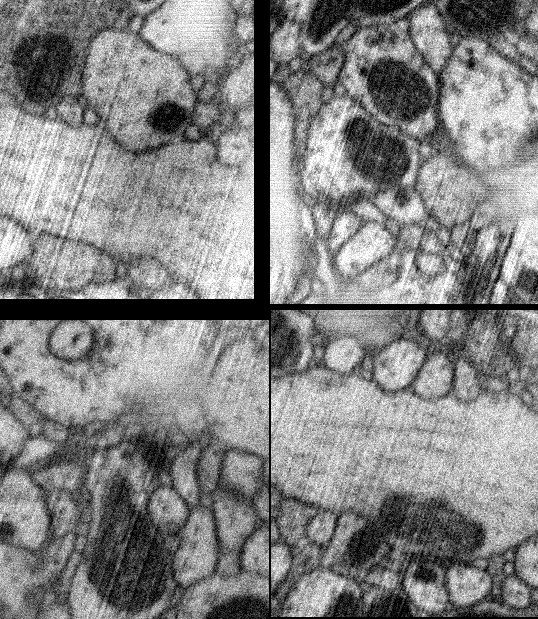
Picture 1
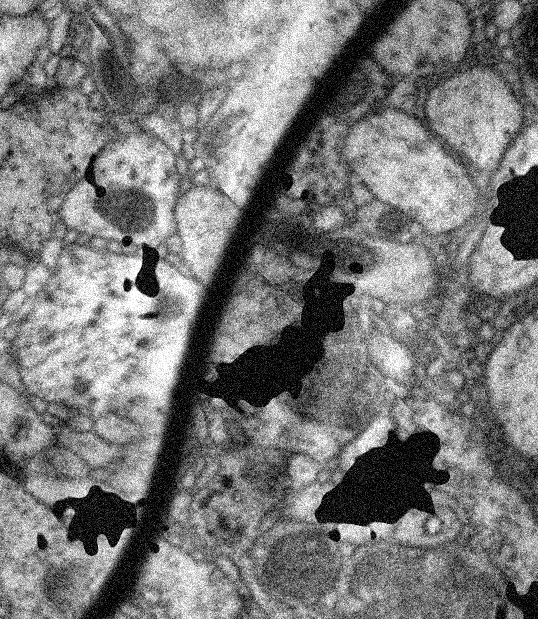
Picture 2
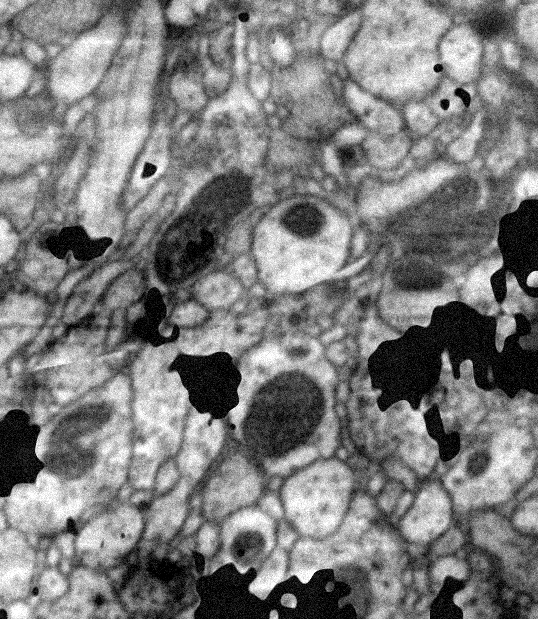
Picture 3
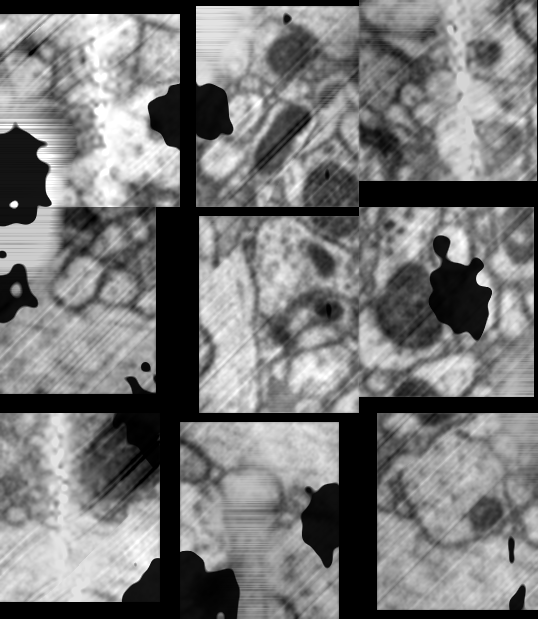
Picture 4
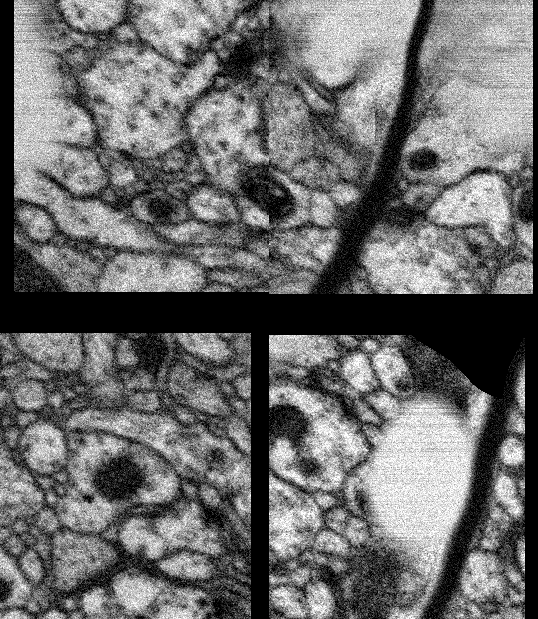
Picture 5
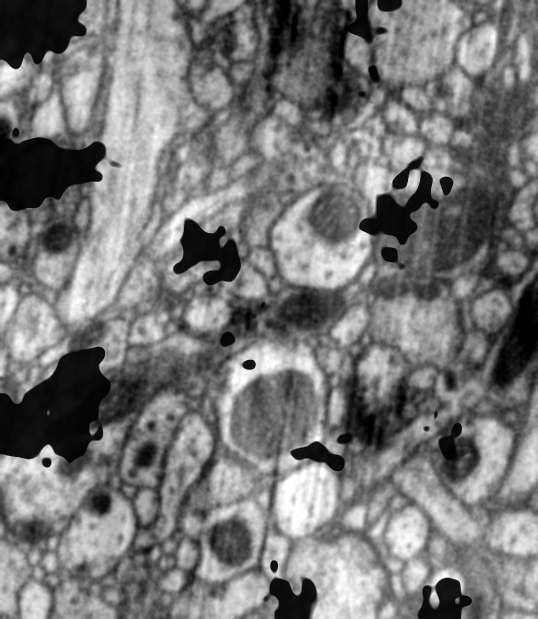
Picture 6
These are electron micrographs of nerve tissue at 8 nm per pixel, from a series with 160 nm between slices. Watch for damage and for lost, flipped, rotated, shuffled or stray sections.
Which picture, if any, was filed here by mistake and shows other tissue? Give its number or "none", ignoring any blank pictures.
2

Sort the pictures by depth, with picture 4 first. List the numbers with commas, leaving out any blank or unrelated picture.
4, 1, 5, 3, 6

